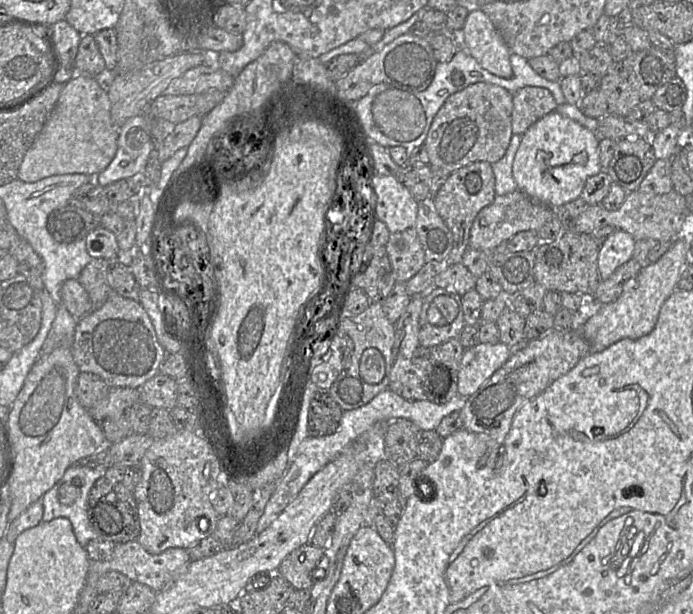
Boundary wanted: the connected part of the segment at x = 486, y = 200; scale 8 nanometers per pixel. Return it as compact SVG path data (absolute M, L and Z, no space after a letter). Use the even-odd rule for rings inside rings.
M474 162L449 174L447 180L432 196L432 205L444 220L453 237L453 247L447 257L447 264L462 262L469 248L470 229L477 214L495 199L495 176L492 164Z

